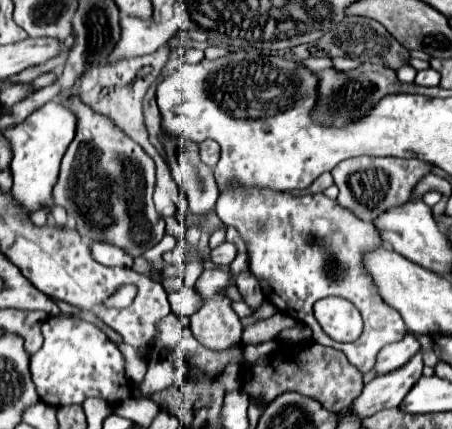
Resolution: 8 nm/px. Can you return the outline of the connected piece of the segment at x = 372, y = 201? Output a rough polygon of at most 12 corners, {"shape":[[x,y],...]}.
{"shape":[[357,156],[331,170],[337,202],[373,222],[411,202],[433,168]]}

